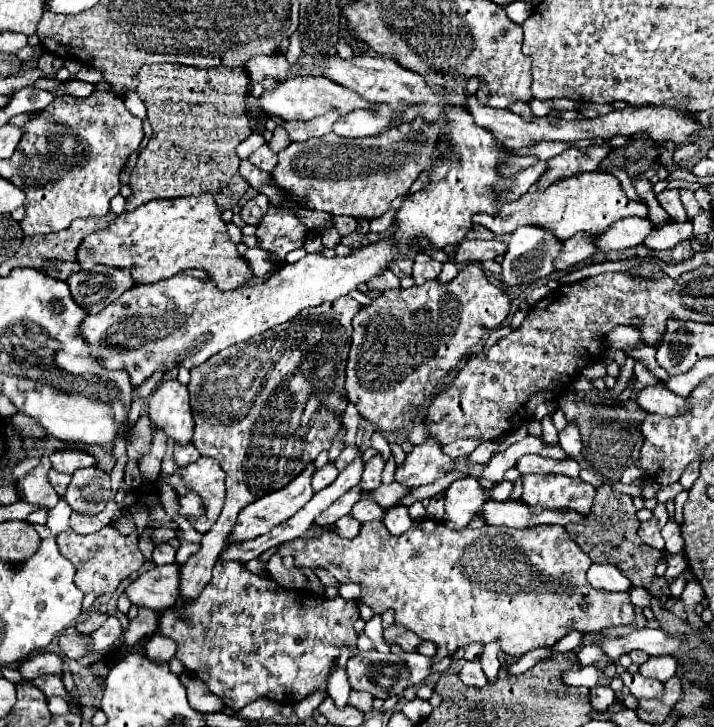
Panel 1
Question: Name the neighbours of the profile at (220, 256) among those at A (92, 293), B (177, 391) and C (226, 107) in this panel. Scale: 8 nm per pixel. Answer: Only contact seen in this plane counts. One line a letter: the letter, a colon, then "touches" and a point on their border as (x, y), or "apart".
A: touches (131, 275)
B: apart
C: touches (179, 197)

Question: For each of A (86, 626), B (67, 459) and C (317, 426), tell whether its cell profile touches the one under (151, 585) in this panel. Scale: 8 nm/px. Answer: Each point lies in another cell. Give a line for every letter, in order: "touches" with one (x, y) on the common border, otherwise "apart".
A: apart
B: apart
C: touches (180, 584)

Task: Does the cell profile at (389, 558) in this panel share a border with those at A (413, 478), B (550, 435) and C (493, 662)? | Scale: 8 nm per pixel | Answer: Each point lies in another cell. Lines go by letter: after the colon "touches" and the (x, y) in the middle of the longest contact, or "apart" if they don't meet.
A: apart
B: apart
C: touches (494, 640)

